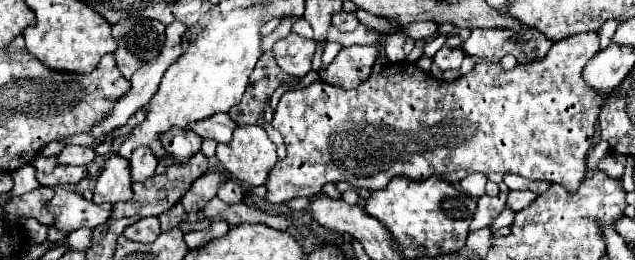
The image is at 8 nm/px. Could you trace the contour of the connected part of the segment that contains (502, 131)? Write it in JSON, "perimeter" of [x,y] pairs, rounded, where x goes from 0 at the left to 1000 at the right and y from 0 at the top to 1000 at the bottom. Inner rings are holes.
{"perimeter":[[[924,123],[924,131],[909,131],[909,138],[896,138],[896,146],[887,146],[887,154],[874,162],[868,177],[865,208],[858,215],[858,231],[817,246],[808,269],[792,269],[783,231],[751,231],[748,262],[739,285],[732,285],[732,292],[726,292],[713,315],[688,308],[679,285],[669,285],[666,269],[660,269],[650,238],[635,231],[635,238],[625,238],[625,246],[606,246],[600,277],[584,285],[569,331],[553,338],[553,346],[540,346],[534,331],[518,331],[518,323],[509,323],[509,315],[499,308],[477,346],[452,354],[439,385],[439,400],[433,415],[433,438],[430,438],[430,469],[427,469],[430,492],[436,492],[443,508],[446,538],[449,538],[452,600],[446,615],[439,615],[433,631],[433,646],[427,654],[427,677],[420,692],[417,769],[427,777],[427,785],[443,785],[443,777],[452,777],[452,769],[471,762],[471,754],[493,754],[493,746],[506,738],[506,723],[515,700],[550,700],[559,723],[591,738],[591,731],[603,731],[613,708],[613,692],[622,685],[622,677],[638,677],[644,692],[669,692],[669,685],[679,685],[685,669],[685,677],[694,677],[701,700],[717,708],[717,700],[726,700],[735,669],[745,669],[745,662],[757,662],[757,669],[808,662],[808,669],[817,669],[817,677],[833,685],[833,692],[861,692],[861,700],[883,708],[893,731],[912,731],[915,692],[921,685],[921,662],[924,662],[924,585],[931,569],[931,538],[934,538],[934,508],[937,508],[934,492],[937,492],[943,423],[956,400],[956,385],[962,369],[962,362],[943,369],[917,300],[918,258],[943,192],[943,138],[937,123]]]}

